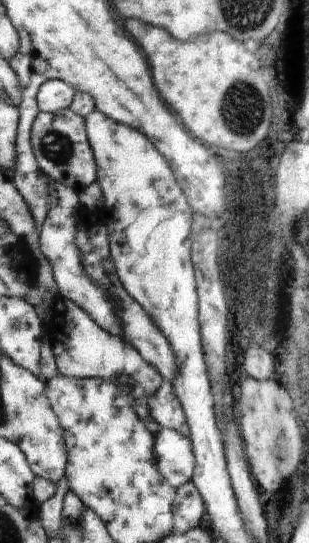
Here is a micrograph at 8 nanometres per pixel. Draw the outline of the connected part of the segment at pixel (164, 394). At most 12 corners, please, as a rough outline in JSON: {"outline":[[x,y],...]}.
{"outline":[[171,382],[148,397],[151,420],[188,437],[186,415]]}

